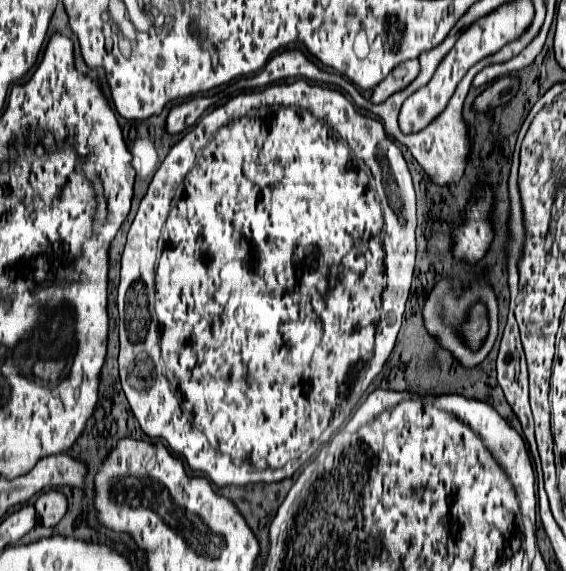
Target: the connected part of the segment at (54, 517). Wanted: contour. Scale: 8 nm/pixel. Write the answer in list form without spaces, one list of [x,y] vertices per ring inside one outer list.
[[[51,489],[37,499],[35,509],[37,509],[37,517],[41,525],[55,527],[67,513],[67,497],[59,489]]]

